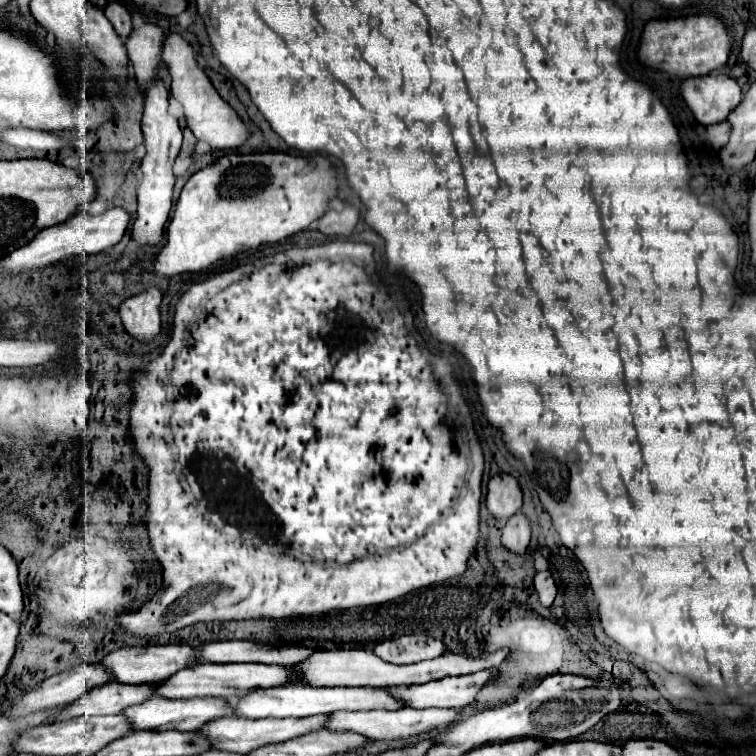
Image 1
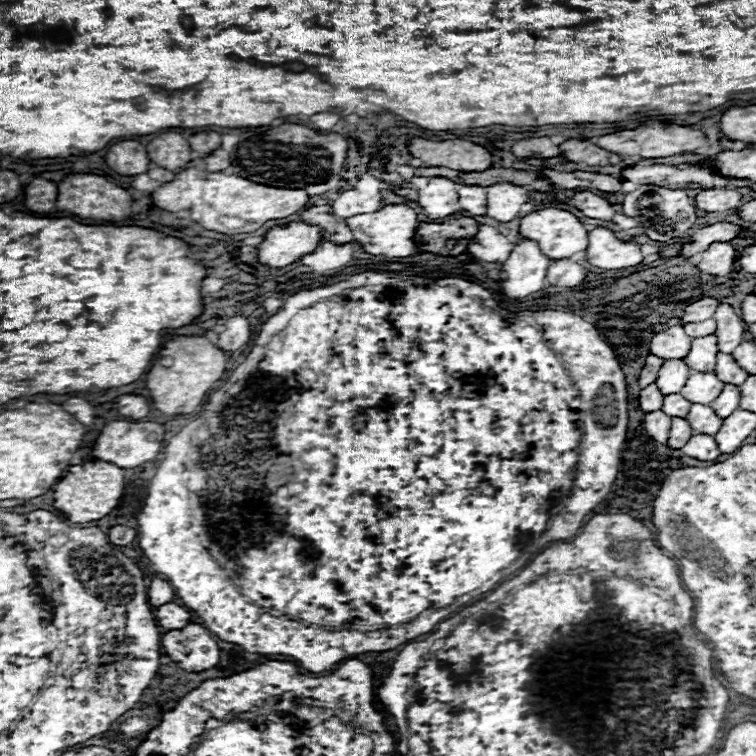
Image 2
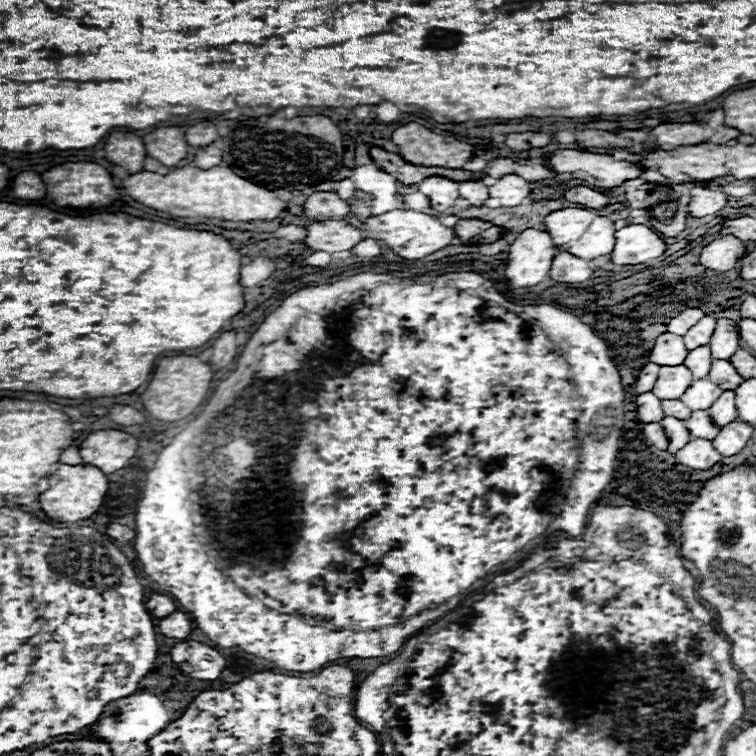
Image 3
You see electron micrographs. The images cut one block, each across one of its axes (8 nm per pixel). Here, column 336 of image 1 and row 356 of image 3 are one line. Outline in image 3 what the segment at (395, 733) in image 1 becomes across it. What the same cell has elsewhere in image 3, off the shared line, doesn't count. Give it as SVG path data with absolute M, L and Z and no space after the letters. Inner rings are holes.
M720 318L708 346L714 360L730 360L730 356L740 348L738 326L728 318Z

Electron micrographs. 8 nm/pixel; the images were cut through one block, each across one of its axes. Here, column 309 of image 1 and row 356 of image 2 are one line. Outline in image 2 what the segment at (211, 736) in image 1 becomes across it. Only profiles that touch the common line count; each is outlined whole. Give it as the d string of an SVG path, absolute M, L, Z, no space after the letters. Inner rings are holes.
M718 352L718 356L716 356L716 370L714 372L716 372L716 376L724 384L736 384L736 386L740 386L748 378L748 372L742 370L736 364L732 354L724 354L724 352Z

